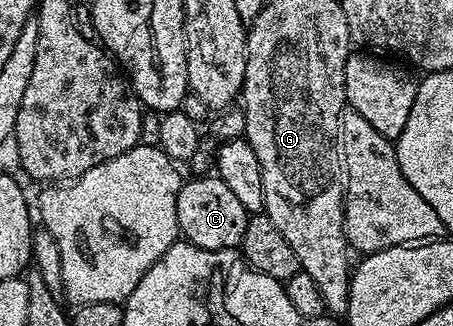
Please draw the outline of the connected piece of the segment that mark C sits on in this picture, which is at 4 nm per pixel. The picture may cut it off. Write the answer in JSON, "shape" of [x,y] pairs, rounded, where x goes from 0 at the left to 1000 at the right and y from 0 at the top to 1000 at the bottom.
{"shape":[[[477,534],[444,540],[437,552],[411,549],[391,598],[391,696],[397,721],[415,745],[439,755],[448,767],[530,764],[532,733],[550,690],[550,666],[552,653],[541,647],[536,620],[528,620],[528,607],[519,607],[519,595],[501,574],[501,558],[492,558]]]}

